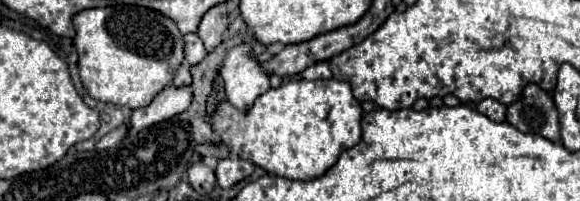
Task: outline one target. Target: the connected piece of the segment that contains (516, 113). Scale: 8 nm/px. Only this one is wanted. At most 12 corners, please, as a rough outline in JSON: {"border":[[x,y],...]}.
{"border":[[529,83],[507,121],[523,133],[561,141],[557,107]]}

